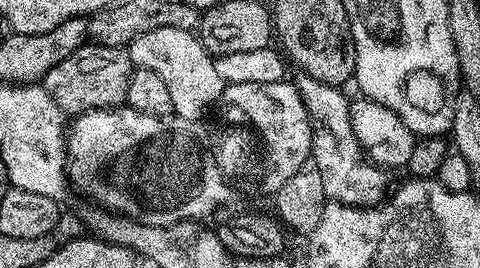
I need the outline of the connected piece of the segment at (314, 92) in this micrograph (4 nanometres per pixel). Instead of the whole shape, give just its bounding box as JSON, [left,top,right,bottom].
[294,74,389,208]

